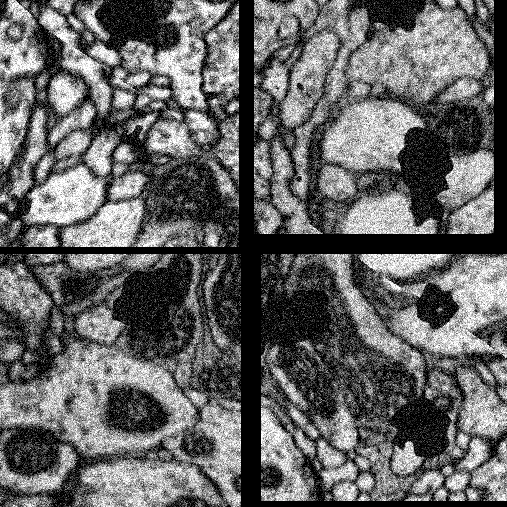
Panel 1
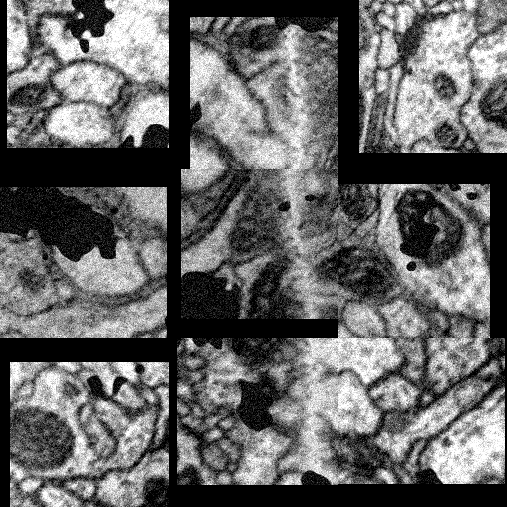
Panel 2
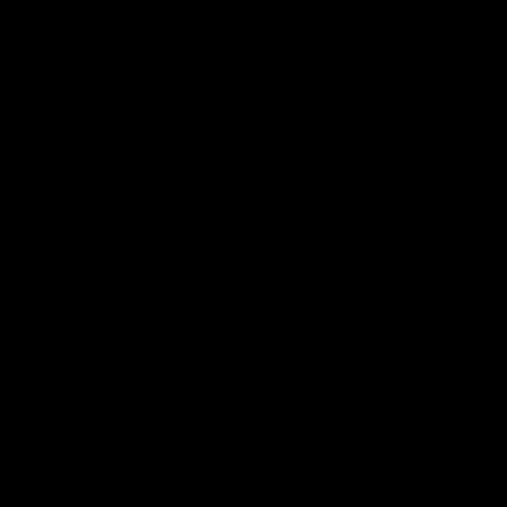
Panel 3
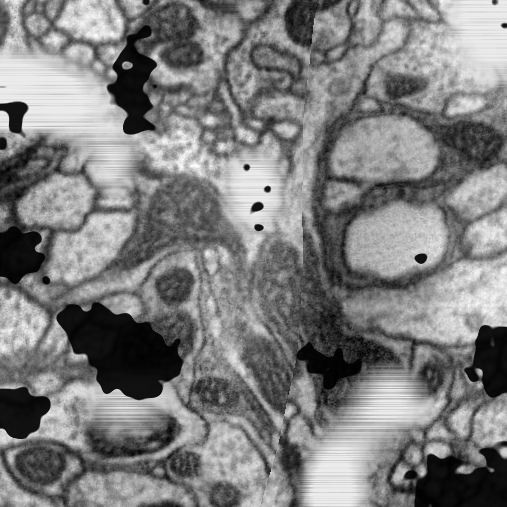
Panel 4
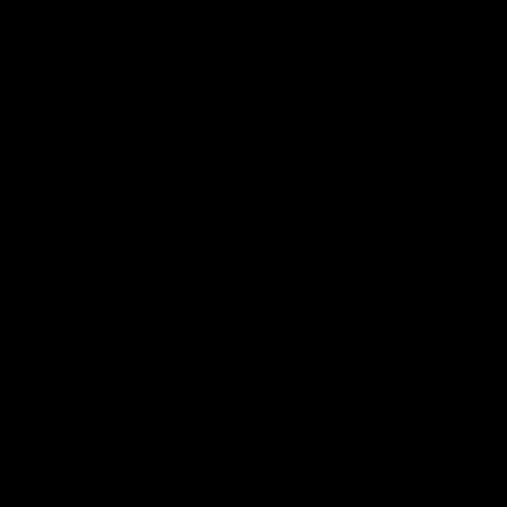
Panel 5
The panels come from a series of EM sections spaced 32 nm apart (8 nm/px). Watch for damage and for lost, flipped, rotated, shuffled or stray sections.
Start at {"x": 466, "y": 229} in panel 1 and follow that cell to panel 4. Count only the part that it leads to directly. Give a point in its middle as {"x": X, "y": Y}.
{"x": 502, "y": 230}

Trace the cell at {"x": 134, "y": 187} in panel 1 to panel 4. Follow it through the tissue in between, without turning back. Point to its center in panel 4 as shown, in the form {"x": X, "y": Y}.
{"x": 113, "y": 197}

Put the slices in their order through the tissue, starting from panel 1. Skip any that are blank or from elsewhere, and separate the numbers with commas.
1, 2, 4

